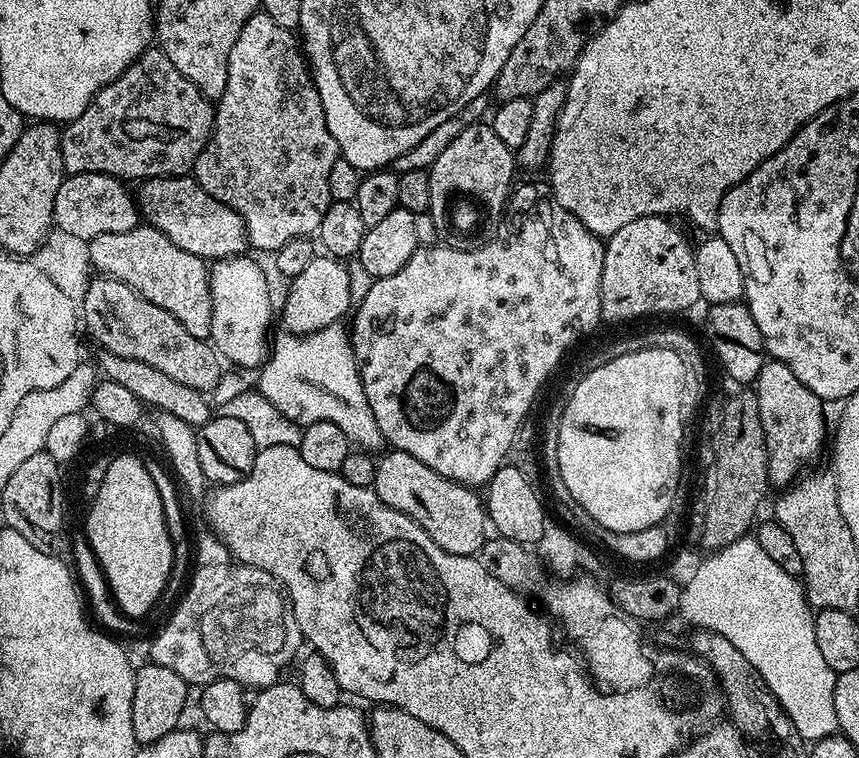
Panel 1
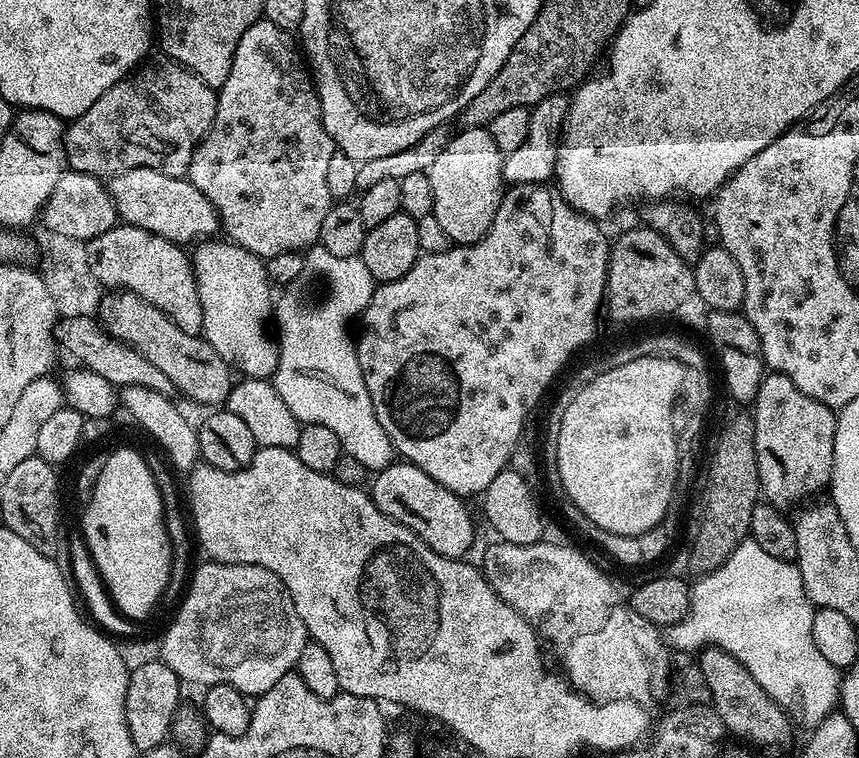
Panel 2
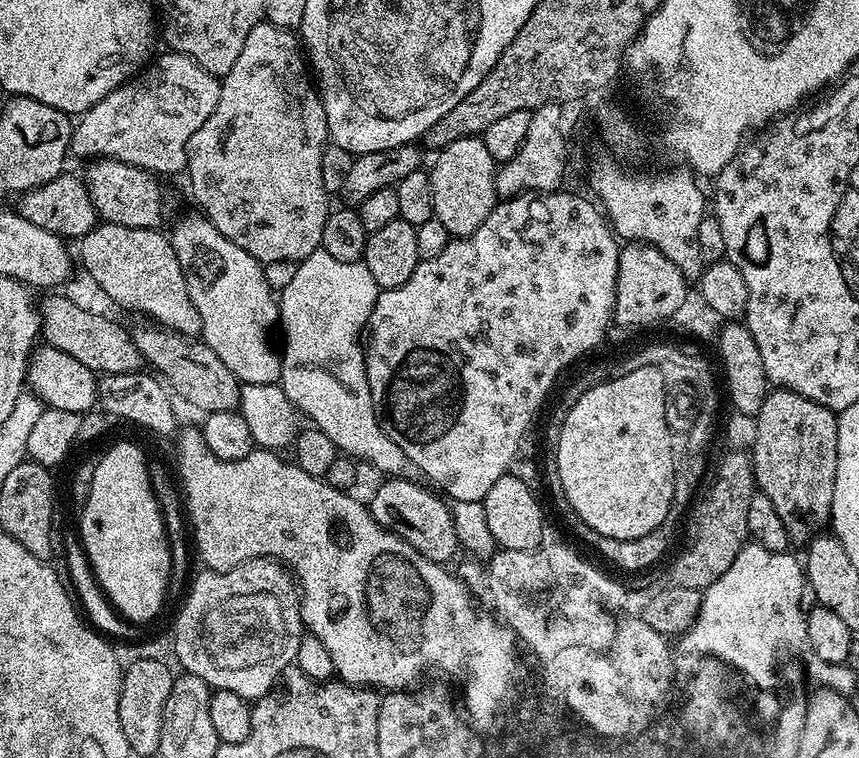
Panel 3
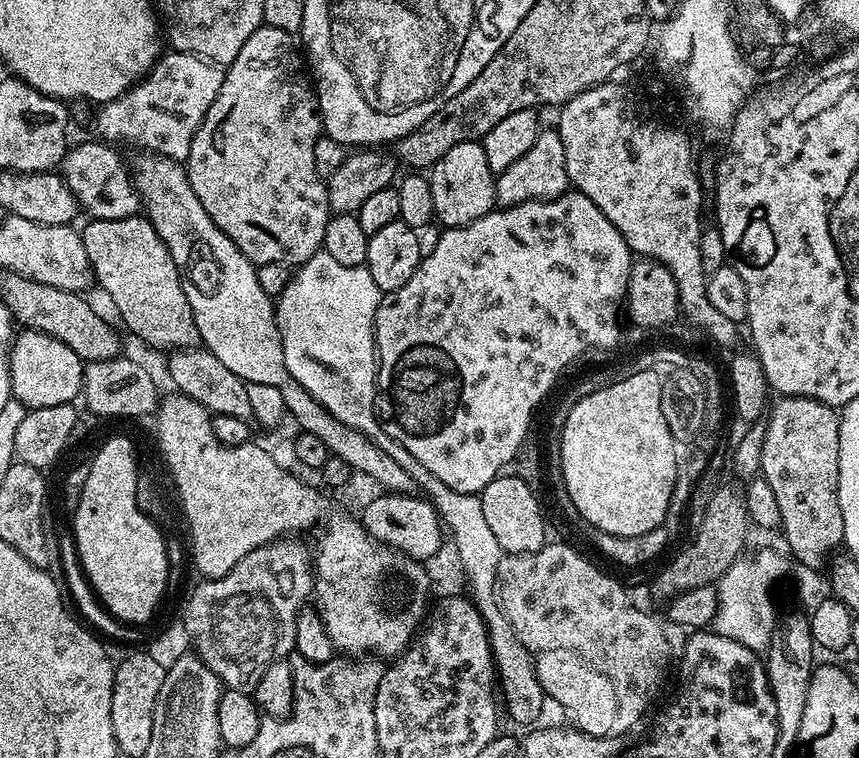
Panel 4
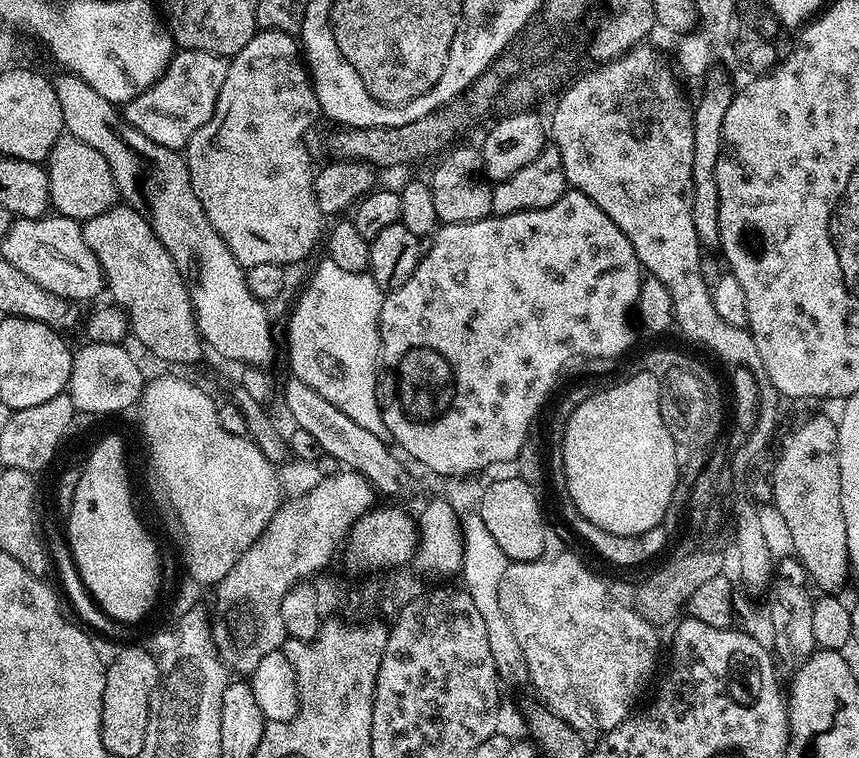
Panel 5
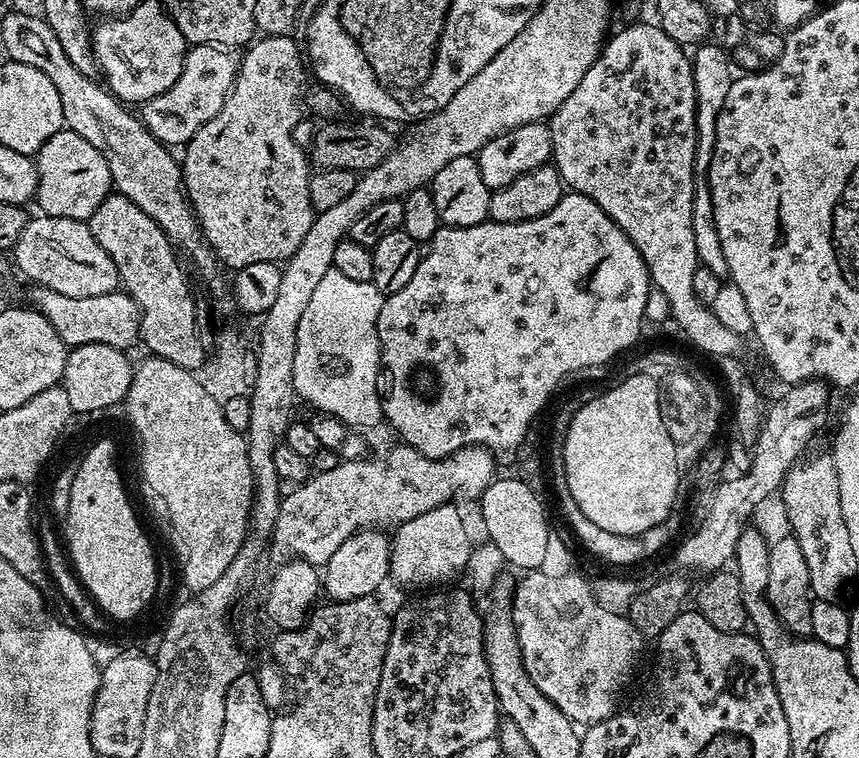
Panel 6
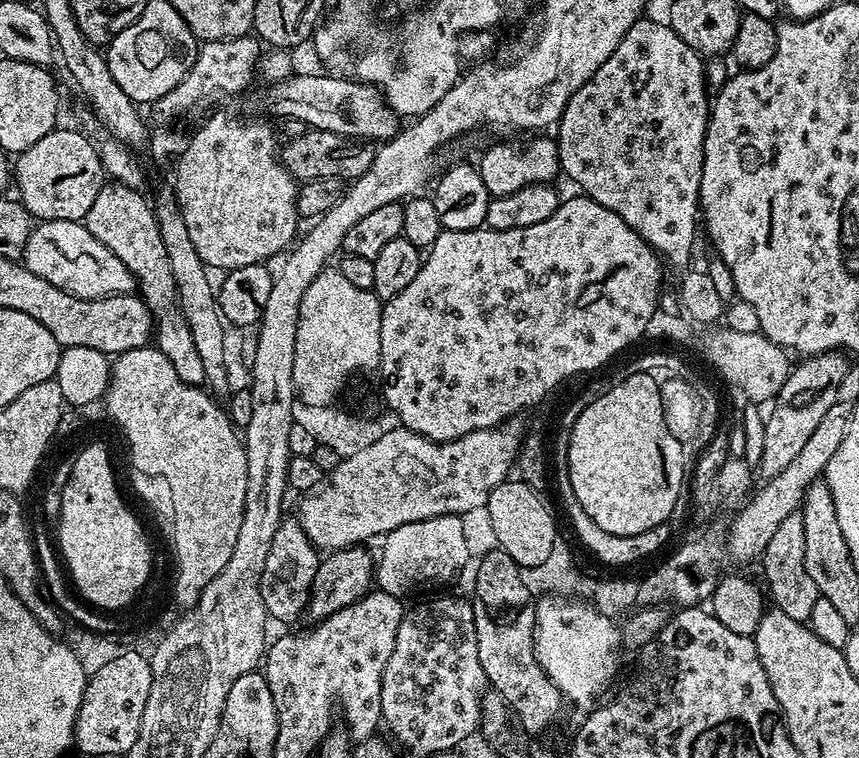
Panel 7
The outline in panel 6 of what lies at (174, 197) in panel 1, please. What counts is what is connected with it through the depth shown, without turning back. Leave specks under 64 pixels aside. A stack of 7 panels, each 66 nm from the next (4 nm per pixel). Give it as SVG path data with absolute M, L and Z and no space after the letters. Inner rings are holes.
M61 130L54 134L41 146L34 157L38 172L38 186L34 197L40 203L39 211L46 216L58 218L74 218L87 222L94 210L102 206L102 202L113 191L114 185L110 166L106 166L106 158L82 138L82 134L74 134Z

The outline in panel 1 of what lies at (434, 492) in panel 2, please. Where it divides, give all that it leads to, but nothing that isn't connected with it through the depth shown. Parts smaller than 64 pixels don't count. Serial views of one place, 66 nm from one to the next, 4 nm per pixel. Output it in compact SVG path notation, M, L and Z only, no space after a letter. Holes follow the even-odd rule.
M388 450L384 457L376 460L376 473L372 488L386 502L386 506L394 506L406 518L418 522L442 550L450 554L476 556L485 542L486 532L486 504L475 487L459 484L442 474L438 470L430 470L426 462L418 462L405 452Z

